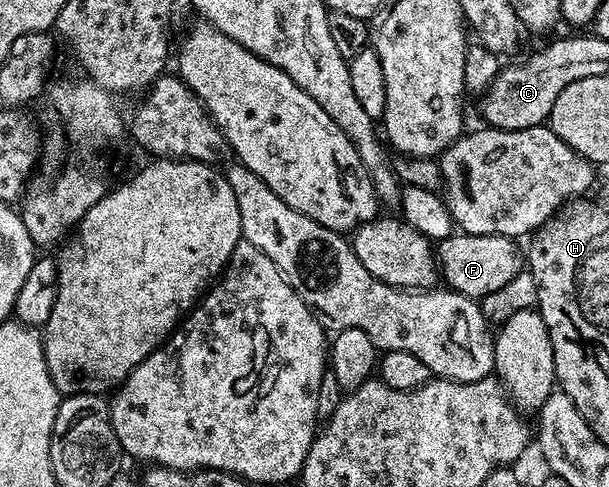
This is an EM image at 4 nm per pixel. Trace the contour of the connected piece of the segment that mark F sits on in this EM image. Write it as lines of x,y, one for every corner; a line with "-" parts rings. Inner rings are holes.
453,233
448,239
435,244
434,254
438,271
447,286
459,295
484,301
487,295
508,287
522,271
522,251
516,248
517,240
506,235
465,235

